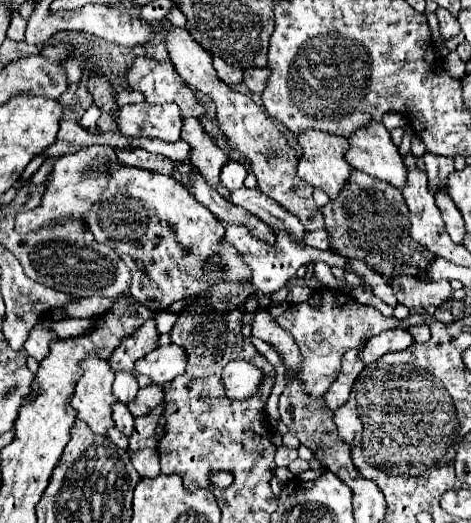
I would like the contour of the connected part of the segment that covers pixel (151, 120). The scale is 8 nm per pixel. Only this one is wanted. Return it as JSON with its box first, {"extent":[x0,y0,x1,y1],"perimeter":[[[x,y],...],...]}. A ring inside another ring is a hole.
{"extent":[118,103,182,143],"perimeter":[[[174,103],[124,105],[118,111],[118,127],[128,137],[156,137],[174,143],[180,139],[182,113]]]}

